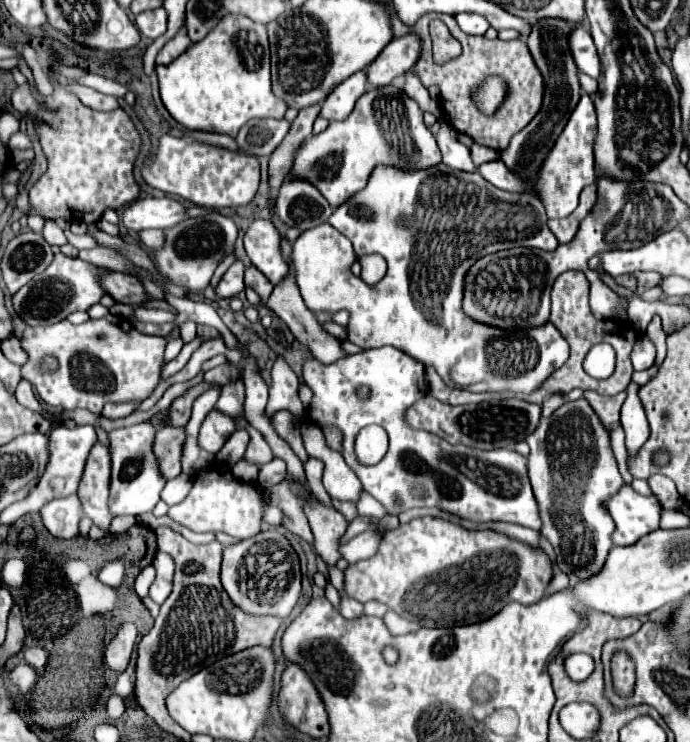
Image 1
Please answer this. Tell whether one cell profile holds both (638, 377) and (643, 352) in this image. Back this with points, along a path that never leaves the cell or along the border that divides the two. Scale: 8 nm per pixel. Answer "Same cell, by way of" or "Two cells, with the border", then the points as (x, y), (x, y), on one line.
Two cells, with the border (633, 371), (643, 371), (649, 369), (653, 364), (655, 364)

